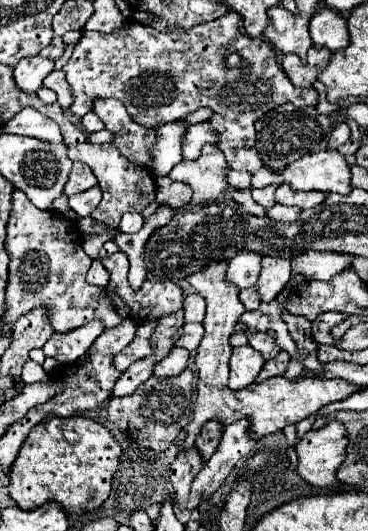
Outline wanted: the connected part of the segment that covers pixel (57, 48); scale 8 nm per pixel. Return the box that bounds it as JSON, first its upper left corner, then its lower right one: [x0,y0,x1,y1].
[39,36,63,60]

